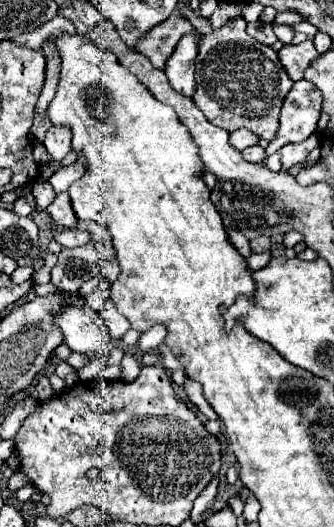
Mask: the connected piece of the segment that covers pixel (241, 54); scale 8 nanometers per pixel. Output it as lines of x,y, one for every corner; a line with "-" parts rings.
236,18
202,38
196,58
196,92
192,100
214,126
244,128
244,122
252,122
256,132
270,134
270,140
274,140
280,108
292,84
294,82
278,60
278,52
248,36
244,18

